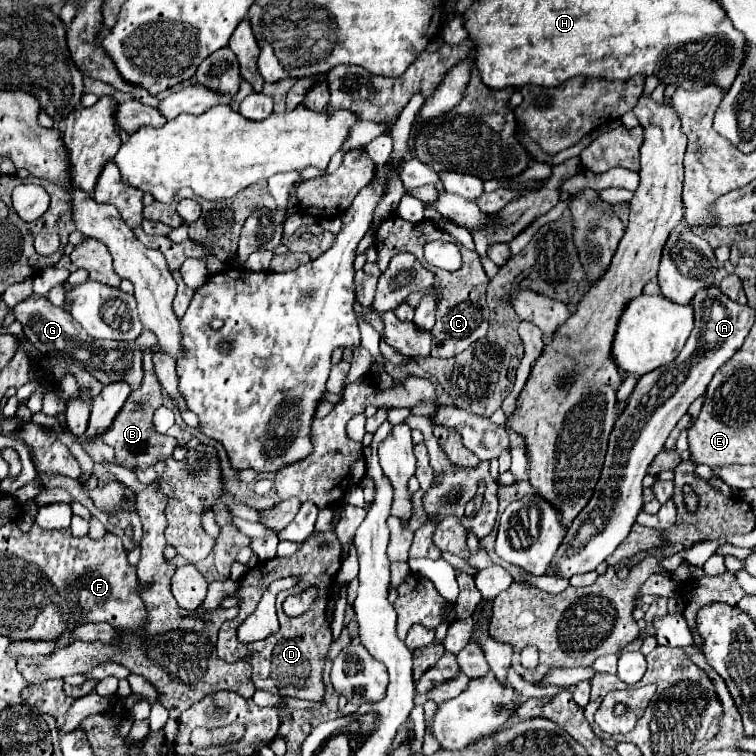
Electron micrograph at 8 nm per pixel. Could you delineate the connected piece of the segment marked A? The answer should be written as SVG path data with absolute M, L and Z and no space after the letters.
M717 284L699 290L691 300L691 306L695 310L695 328L685 348L673 362L639 378L625 410L615 420L601 478L593 490L593 496L569 526L559 552L553 558L559 576L571 578L573 574L595 570L619 546L619 542L627 538L643 506L641 480L647 474L649 464L661 452L669 432L687 412L691 402L705 392L715 370L719 370L719 366L723 366L723 362L727 362L741 348L755 322L755 310L727 298Z

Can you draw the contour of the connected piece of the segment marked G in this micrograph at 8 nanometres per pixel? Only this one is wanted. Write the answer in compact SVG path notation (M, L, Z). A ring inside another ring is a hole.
M37 294L25 298L15 308L11 308L11 314L15 316L17 322L23 324L23 330L29 336L29 340L43 354L49 354L53 358L59 358L61 362L67 362L81 370L87 370L101 384L125 380L133 390L139 386L139 382L143 378L143 368L141 368L141 350L135 342L115 342L115 340L91 338L71 318L69 312L53 306L45 296L37 296Z

